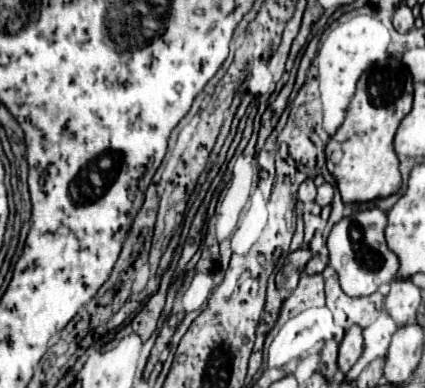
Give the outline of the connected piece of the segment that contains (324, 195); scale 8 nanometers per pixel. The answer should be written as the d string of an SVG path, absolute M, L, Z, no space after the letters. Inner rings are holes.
M330 183L320 185L320 187L318 187L316 203L318 203L320 207L326 207L326 205L330 205L330 203L332 203L332 195L334 195L334 189L332 189L332 185L330 185Z

